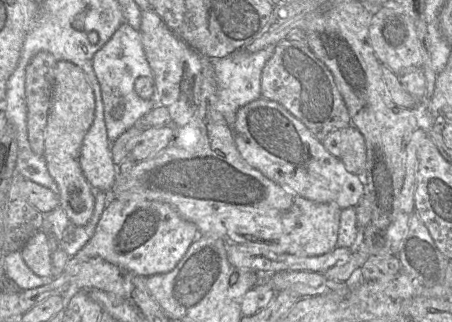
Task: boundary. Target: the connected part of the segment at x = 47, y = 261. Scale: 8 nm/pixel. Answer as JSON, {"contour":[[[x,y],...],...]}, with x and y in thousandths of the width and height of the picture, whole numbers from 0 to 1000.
{"contour":[[[84,717],[44,776],[46,798],[60,829],[91,863],[124,863],[115,854],[113,773],[95,717]]]}

